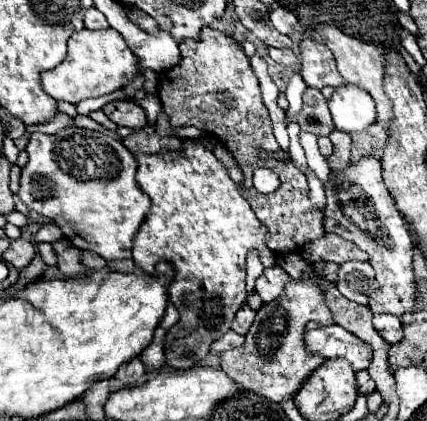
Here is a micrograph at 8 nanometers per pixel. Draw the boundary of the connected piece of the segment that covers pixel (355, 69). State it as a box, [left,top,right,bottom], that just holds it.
[315,24,391,128]

